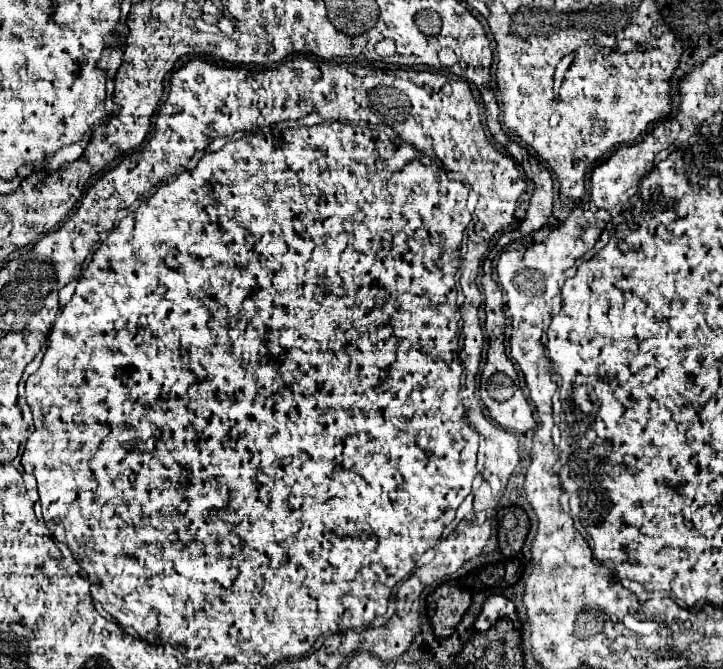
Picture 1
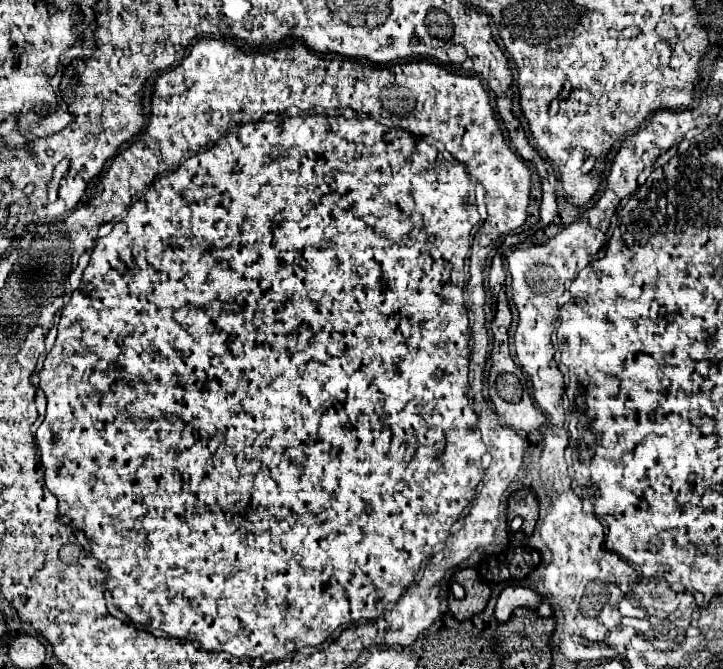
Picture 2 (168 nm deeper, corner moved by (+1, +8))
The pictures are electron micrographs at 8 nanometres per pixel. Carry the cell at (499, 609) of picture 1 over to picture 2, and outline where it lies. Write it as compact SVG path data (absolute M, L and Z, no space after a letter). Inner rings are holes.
M505 586L495 604L495 618L499 622L507 622L515 608L525 606L525 608L537 610L541 604L547 604L547 602L541 600L541 596L537 592L523 586Z

